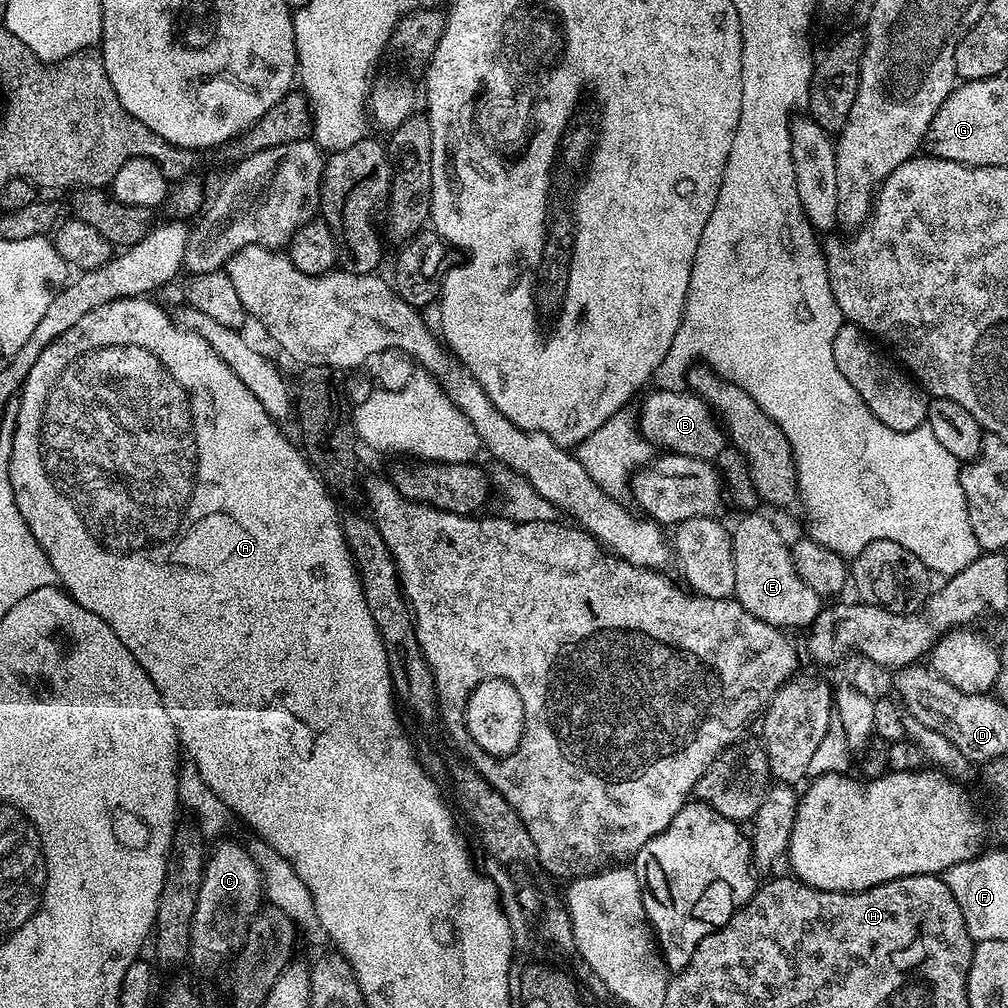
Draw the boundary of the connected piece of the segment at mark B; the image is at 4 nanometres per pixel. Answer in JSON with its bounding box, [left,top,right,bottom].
[638,391,726,461]

